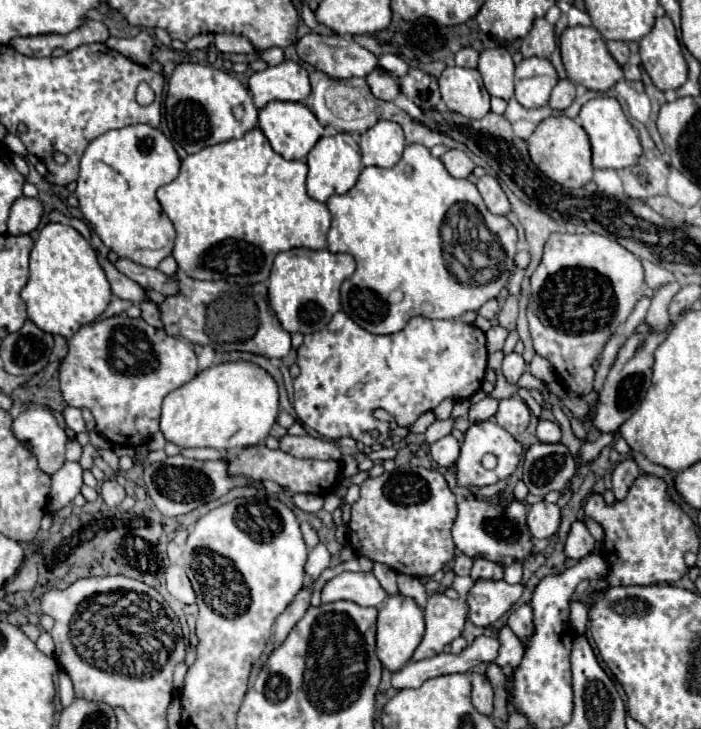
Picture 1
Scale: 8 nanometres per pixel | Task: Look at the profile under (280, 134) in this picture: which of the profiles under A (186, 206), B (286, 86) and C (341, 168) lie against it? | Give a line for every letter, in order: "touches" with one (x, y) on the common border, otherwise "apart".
A: touches (273, 149)
B: touches (281, 100)
C: touches (313, 146)

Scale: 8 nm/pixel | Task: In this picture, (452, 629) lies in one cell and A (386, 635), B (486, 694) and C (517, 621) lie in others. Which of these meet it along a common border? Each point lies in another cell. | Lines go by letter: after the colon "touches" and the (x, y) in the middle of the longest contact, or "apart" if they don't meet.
A: touches (422, 637)
B: apart
C: apart

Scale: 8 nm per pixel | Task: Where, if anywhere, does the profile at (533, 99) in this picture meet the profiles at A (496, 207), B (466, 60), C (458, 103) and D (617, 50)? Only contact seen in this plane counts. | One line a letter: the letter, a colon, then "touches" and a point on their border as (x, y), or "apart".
A: apart
B: apart
C: apart
D: apart

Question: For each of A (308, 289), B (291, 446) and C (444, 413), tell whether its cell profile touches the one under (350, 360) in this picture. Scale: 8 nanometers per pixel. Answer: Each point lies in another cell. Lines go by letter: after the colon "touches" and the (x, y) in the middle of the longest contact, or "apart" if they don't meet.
A: touches (325, 326)
B: touches (327, 439)
C: touches (443, 400)

